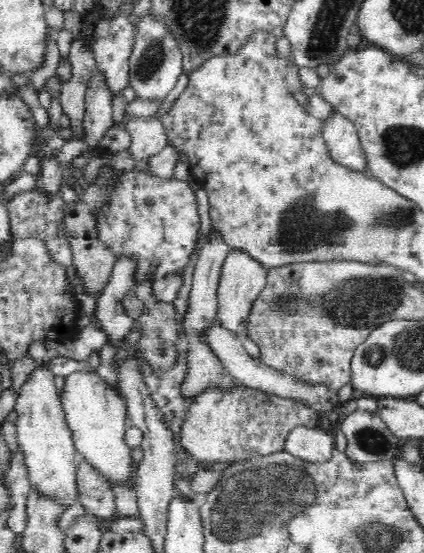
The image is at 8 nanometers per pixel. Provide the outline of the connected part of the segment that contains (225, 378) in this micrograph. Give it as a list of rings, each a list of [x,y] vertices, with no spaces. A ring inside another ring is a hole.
[[[212,230],[208,240],[200,250],[200,255],[194,266],[192,274],[192,288],[188,294],[188,306],[180,322],[181,332],[183,332],[183,351],[181,354],[185,360],[185,375],[181,382],[181,393],[184,400],[188,403],[194,401],[196,396],[200,396],[206,390],[219,390],[220,392],[234,392],[240,388],[240,381],[224,367],[220,361],[218,353],[208,345],[206,332],[208,328],[214,325],[217,313],[217,288],[219,285],[220,271],[224,264],[226,256],[229,254],[229,248],[220,240],[216,231]]]

